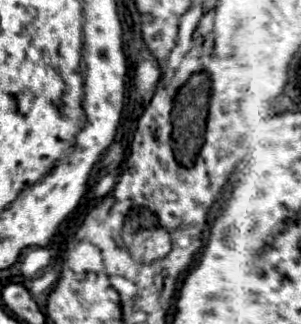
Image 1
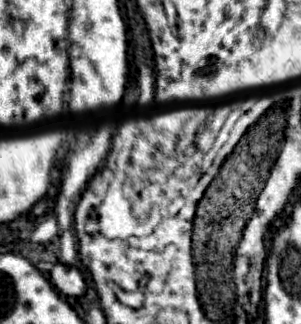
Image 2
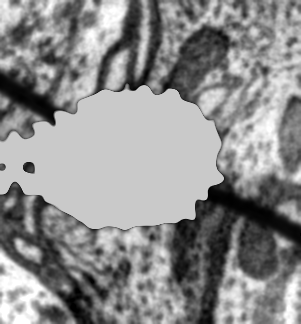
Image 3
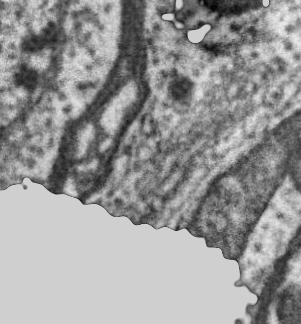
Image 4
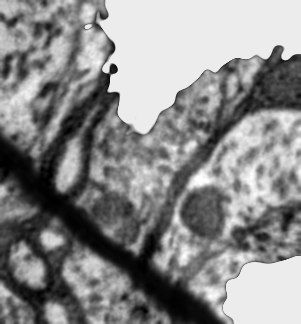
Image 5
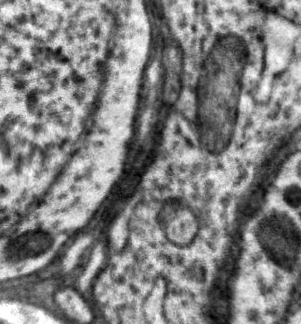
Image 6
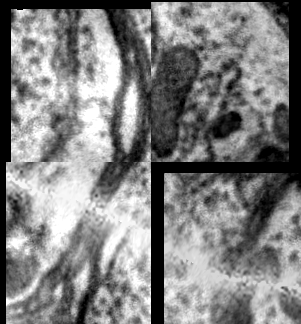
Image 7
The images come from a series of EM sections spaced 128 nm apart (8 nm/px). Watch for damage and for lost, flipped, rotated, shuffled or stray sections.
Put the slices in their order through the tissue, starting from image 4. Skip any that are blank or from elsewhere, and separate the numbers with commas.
4, 2, 3, 7, 6, 1, 5

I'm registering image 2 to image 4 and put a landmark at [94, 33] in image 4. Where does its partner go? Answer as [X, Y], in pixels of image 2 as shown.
[91, 48]

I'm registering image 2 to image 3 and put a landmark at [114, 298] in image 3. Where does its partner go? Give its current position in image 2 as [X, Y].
[141, 321]

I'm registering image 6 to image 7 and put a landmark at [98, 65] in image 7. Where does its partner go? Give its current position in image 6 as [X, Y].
[128, 43]

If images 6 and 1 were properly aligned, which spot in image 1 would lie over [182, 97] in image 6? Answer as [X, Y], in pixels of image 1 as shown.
[154, 107]

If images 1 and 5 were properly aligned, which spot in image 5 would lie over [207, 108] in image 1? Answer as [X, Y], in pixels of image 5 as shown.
[189, 99]

